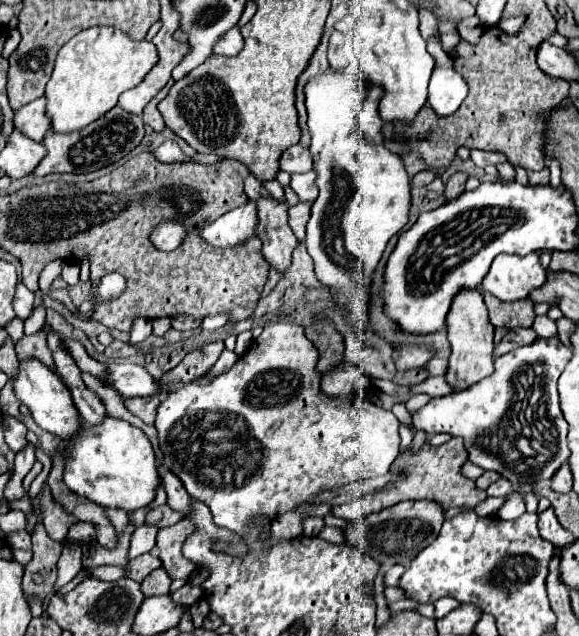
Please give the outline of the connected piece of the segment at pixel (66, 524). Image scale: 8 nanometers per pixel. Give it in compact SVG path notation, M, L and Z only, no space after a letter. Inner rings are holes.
M50 489L46 491L46 495L42 499L42 507L44 507L44 519L42 521L44 521L50 537L54 541L62 543L66 539L66 531L70 529L70 525L76 523L76 519L70 517L70 515L66 515L66 511L52 499Z

